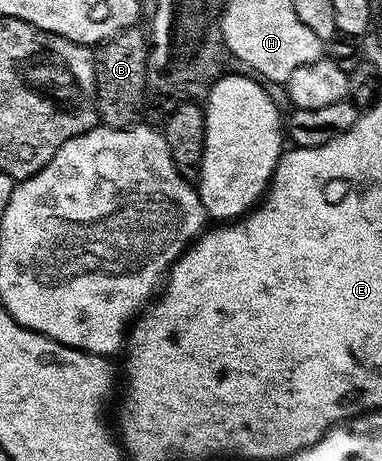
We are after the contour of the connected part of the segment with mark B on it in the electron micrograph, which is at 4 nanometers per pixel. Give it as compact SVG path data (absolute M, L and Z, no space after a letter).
M142 27L125 28L110 40L104 40L94 49L95 57L95 105L99 107L102 123L109 128L130 128L136 123L143 108L143 95L149 92L147 82L148 37L143 37Z

